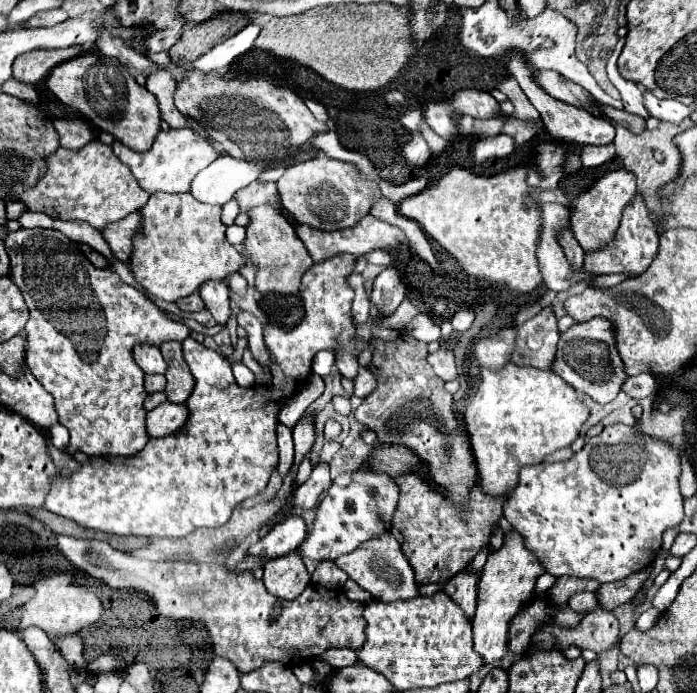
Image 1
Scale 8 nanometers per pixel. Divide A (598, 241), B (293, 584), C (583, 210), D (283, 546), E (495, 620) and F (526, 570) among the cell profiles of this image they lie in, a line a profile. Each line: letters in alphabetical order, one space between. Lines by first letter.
A C
B
D
E F

